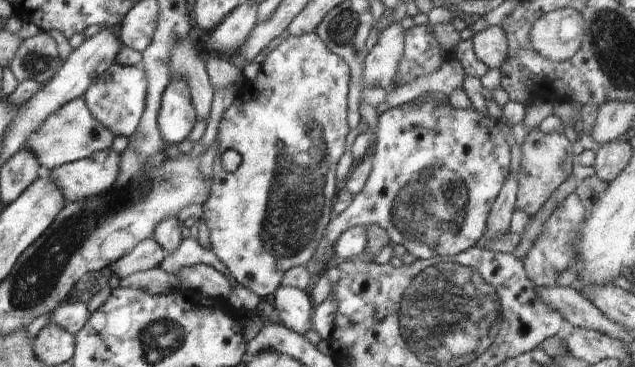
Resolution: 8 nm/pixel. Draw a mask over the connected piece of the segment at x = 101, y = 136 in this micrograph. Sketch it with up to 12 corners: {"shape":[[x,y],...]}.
{"shape":[[75,98],[26,145],[42,172],[111,147],[114,135]]}

